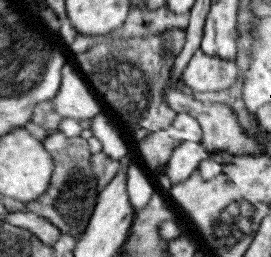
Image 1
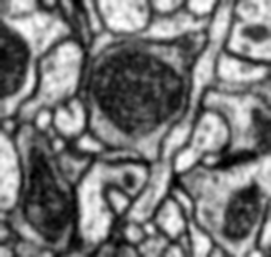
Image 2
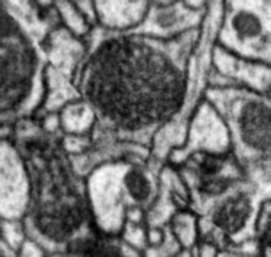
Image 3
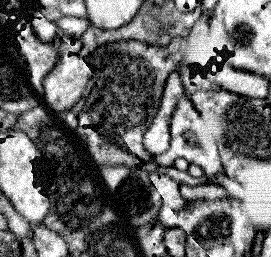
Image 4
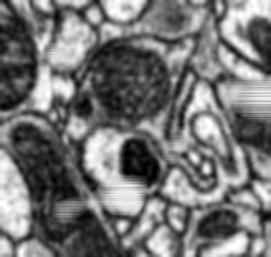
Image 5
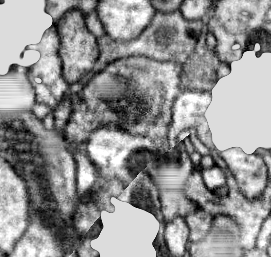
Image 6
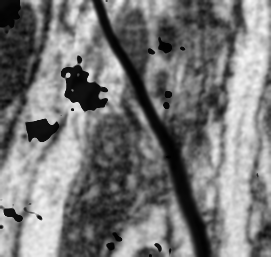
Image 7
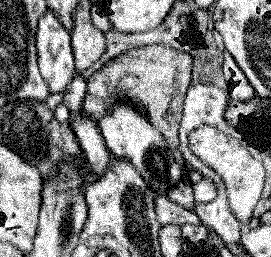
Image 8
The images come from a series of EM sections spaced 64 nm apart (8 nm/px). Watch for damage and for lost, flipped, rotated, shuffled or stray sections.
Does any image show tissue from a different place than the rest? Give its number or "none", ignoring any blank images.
7

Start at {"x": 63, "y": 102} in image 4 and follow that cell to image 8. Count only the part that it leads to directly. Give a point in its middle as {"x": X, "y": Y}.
{"x": 87, "y": 42}

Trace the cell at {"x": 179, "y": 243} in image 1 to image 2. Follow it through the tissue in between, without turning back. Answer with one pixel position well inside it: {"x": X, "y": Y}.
{"x": 151, "y": 248}

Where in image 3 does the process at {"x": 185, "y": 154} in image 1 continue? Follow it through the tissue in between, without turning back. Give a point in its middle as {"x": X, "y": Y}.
{"x": 209, "y": 134}

